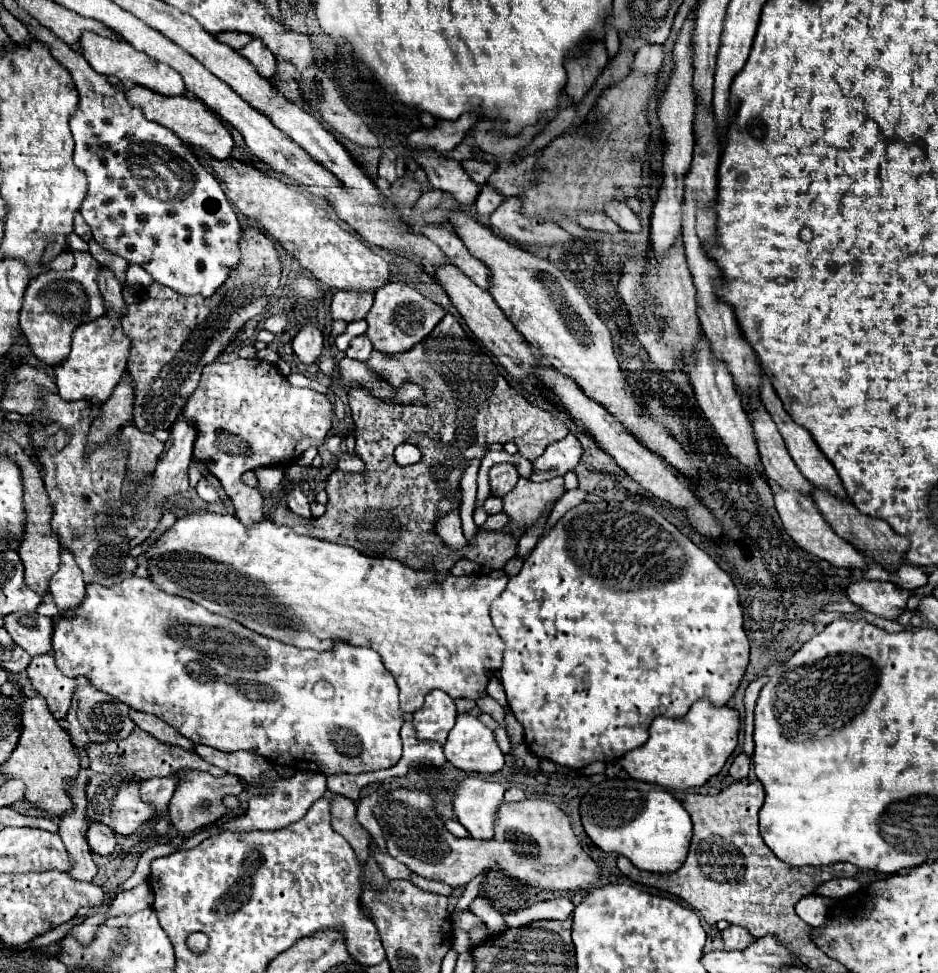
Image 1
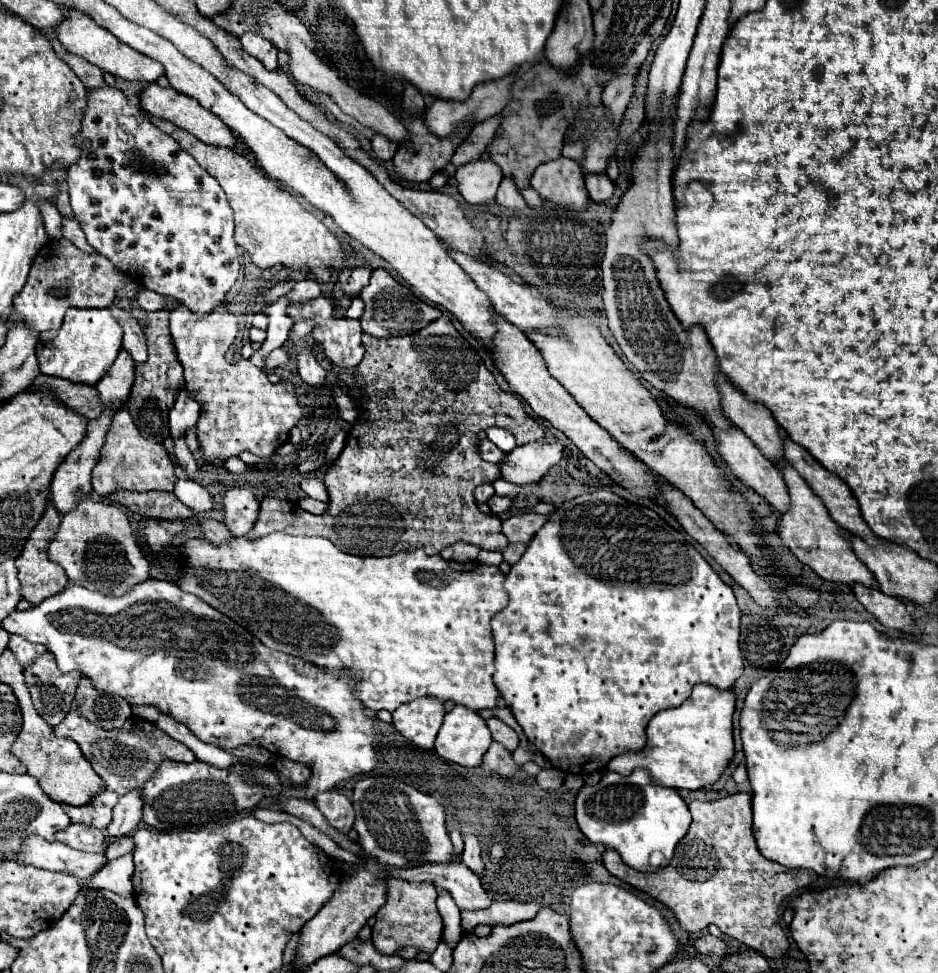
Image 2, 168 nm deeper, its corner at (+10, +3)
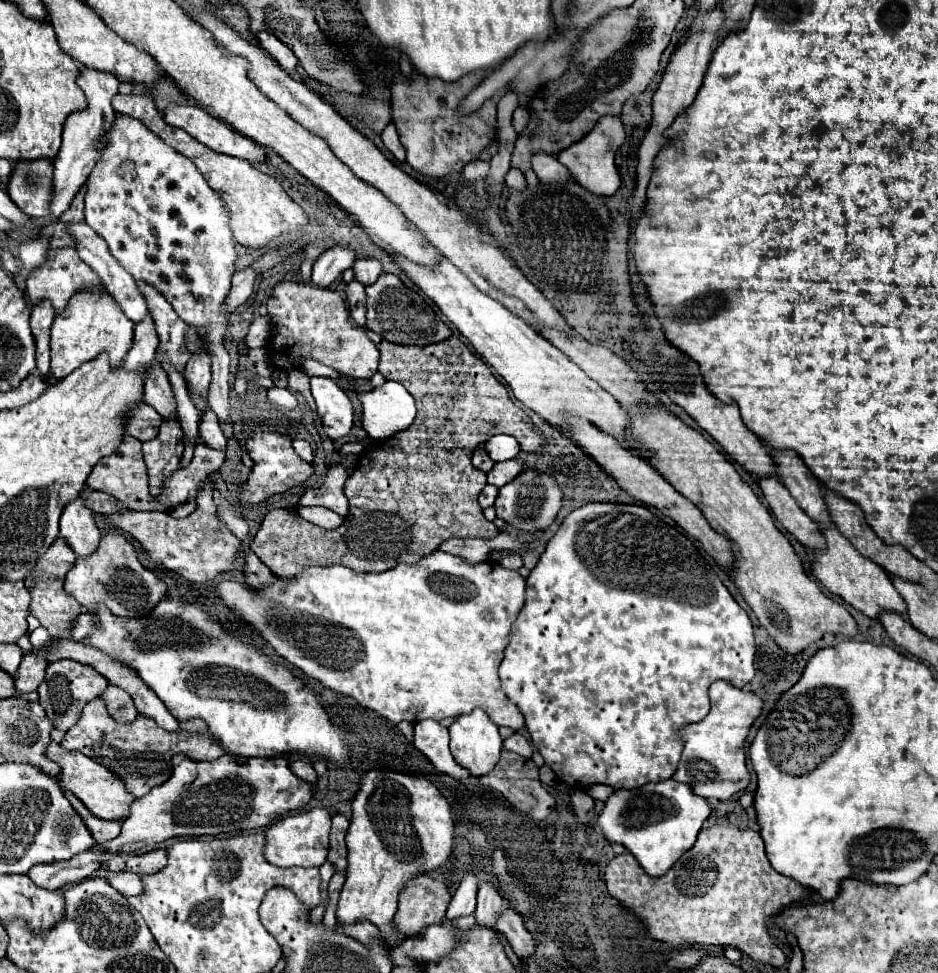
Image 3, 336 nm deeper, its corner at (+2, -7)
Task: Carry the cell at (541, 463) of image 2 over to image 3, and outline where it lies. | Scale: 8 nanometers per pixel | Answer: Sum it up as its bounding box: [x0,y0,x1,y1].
[487,459,525,487]

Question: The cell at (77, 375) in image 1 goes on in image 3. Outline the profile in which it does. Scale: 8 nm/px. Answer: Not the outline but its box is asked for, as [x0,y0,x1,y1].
[51,287,133,379]

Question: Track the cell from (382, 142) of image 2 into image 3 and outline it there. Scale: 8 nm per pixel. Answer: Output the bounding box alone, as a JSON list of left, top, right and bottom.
[381,123,405,161]

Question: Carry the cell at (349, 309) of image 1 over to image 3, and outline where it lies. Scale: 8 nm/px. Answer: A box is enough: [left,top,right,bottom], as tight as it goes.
[353,259,381,285]

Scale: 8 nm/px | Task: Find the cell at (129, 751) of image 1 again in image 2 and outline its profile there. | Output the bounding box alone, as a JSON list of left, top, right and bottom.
[53,707,195,795]

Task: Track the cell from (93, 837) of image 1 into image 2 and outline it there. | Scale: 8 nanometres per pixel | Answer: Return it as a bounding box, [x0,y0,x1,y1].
[105,837,133,859]

